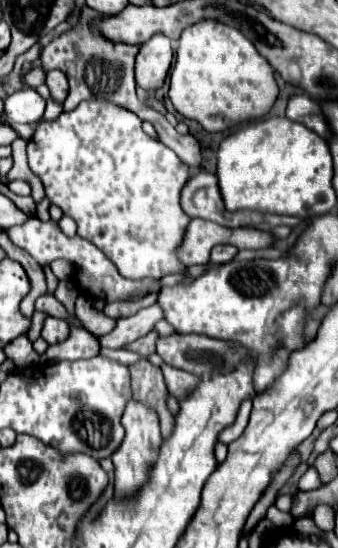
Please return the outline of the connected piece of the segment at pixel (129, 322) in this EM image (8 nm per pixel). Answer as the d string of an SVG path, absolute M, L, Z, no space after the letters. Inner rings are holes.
M154 304L150 308L140 310L138 314L130 316L130 318L120 318L116 328L100 338L100 346L104 348L122 348L130 342L134 342L136 338L148 334L150 330L154 330L156 322L164 318L164 312L160 310L160 304Z

